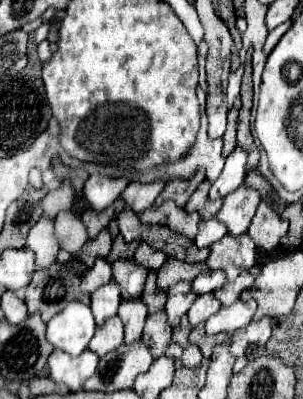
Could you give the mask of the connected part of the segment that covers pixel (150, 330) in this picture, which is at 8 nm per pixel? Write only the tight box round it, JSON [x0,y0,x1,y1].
[141,311,183,363]

